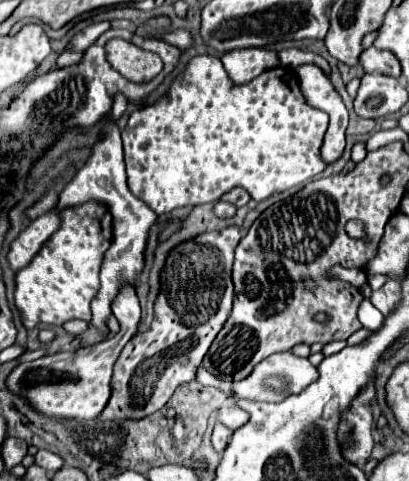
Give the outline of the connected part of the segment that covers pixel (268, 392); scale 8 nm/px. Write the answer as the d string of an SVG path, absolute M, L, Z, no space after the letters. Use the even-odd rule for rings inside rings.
M283 351L283 353L273 353L271 357L263 359L251 375L247 375L245 379L237 381L231 385L233 397L229 399L231 405L237 405L239 399L249 399L249 401L265 401L265 403L281 403L283 399L287 399L293 393L303 391L309 383L319 379L319 371L317 367L313 367L309 363L309 359L301 359L301 357L293 357L293 353Z

